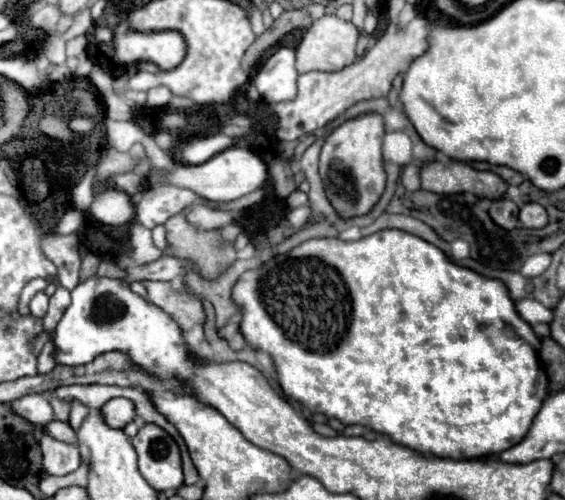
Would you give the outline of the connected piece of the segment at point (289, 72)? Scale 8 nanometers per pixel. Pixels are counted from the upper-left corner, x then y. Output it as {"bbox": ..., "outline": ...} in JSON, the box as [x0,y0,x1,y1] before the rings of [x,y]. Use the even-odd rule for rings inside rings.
{"bbox":[252,46,298,102],"outline":[[[282,46],[260,66],[252,82],[256,84],[264,102],[284,102],[296,96],[298,72],[294,62],[294,50]]]}

